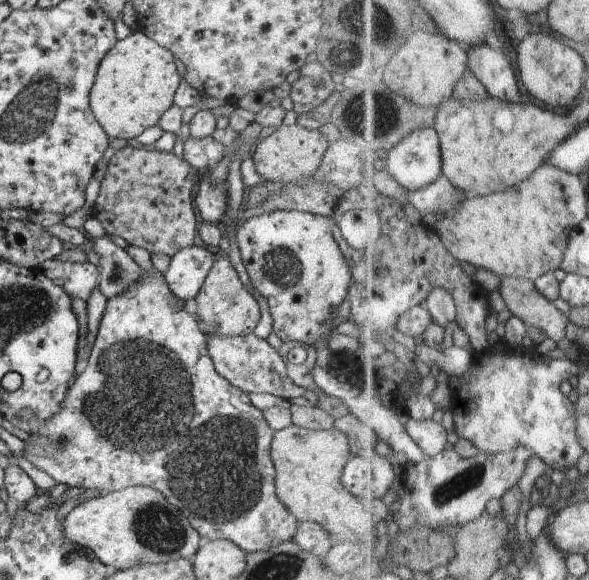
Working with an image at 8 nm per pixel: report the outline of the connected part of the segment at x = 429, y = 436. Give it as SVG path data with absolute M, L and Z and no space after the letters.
M412 418L407 427L412 438L420 443L428 456L438 456L450 447L448 430L444 428L439 418L424 422Z

